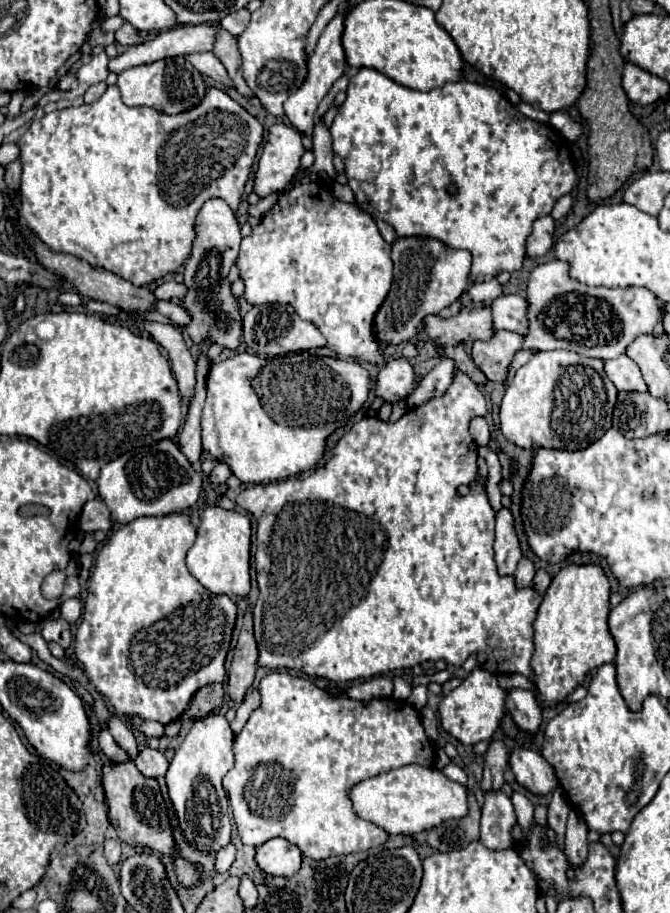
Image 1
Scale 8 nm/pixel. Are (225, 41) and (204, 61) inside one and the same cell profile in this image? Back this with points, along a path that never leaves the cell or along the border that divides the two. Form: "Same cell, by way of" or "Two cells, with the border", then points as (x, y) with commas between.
Two cells, with the border (212, 51), (226, 67), (228, 74), (235, 82), (235, 89)

